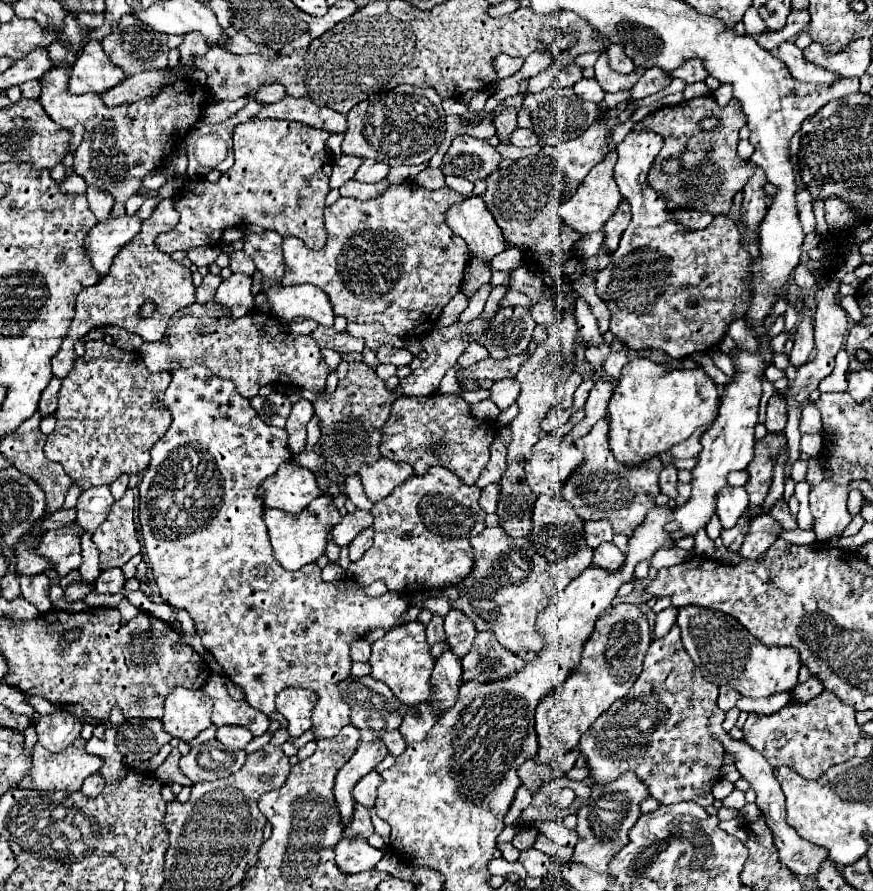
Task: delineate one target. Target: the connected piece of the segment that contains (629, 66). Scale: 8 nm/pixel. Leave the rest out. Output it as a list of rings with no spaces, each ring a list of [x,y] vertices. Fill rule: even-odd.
[[[611,44],[605,52],[607,52],[607,56],[609,56],[609,64],[611,64],[613,70],[617,70],[617,72],[621,72],[621,74],[629,74],[629,72],[635,70],[635,64],[633,64],[633,60],[625,54],[623,44]]]

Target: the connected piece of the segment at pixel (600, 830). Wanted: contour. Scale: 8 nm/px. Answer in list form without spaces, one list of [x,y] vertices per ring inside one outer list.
[[[625,772],[613,782],[591,786],[589,800],[577,812],[579,842],[575,846],[573,860],[579,864],[585,864],[587,868],[591,868],[595,872],[607,870],[611,856],[615,856],[615,852],[619,852],[619,848],[623,848],[627,844],[629,828],[641,816],[639,804],[645,798],[649,798],[649,790],[635,772]]]

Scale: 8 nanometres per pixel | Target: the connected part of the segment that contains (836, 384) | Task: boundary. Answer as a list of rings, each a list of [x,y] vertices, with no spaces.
[[[841,350],[837,354],[835,370],[825,380],[821,380],[819,392],[843,392],[843,390],[847,390],[847,380],[845,380],[847,366],[849,366],[849,356],[847,356],[845,350]]]

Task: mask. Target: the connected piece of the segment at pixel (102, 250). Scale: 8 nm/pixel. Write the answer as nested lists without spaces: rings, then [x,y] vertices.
[[[109,216],[105,222],[99,222],[87,236],[87,254],[93,262],[93,268],[101,276],[109,272],[109,266],[117,252],[141,230],[139,216]]]

